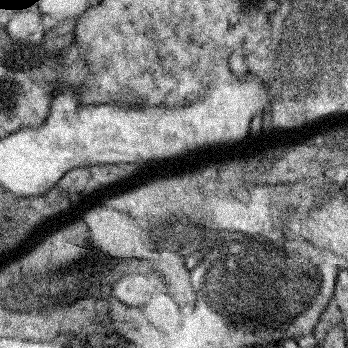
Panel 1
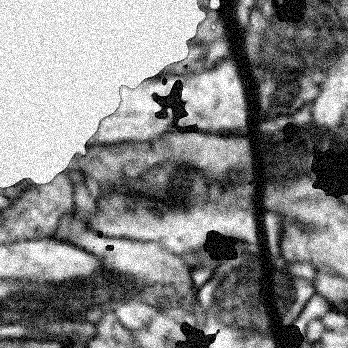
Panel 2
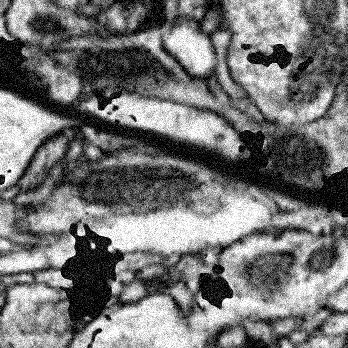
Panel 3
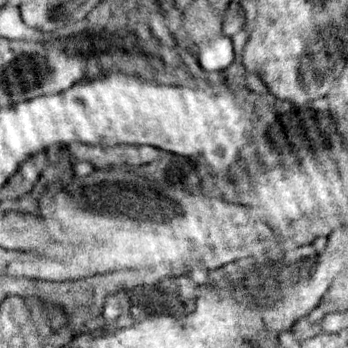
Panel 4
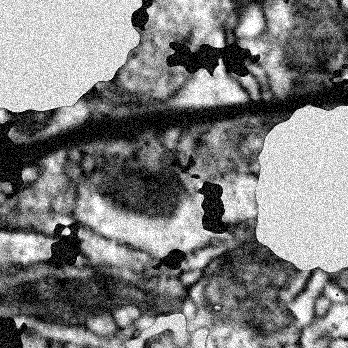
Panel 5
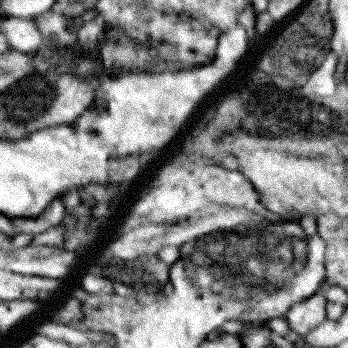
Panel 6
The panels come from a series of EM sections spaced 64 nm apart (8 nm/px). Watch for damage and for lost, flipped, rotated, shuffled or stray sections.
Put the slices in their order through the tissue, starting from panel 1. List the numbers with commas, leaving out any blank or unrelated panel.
1, 2, 5, 6, 4, 3

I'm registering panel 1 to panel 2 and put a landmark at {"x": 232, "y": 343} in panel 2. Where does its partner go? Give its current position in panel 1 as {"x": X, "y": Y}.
{"x": 222, "y": 328}

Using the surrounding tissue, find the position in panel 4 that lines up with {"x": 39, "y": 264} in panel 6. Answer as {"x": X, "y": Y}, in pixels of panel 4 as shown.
{"x": 19, "y": 236}

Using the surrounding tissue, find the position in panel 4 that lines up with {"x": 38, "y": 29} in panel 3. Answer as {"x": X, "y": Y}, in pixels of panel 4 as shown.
{"x": 50, "y": 19}

